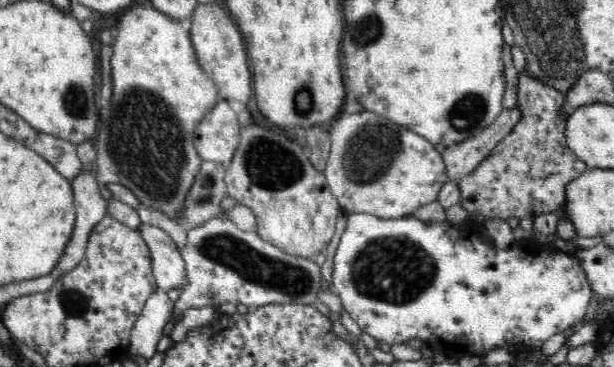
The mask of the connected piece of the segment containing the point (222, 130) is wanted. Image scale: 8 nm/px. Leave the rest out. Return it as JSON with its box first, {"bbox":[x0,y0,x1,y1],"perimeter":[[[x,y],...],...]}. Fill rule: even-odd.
{"bbox":[194,102,240,165],"perimeter":[[[218,102],[206,116],[197,124],[194,133],[194,143],[202,161],[229,165],[235,156],[240,141],[240,124],[237,114],[229,107],[230,102]]]}

